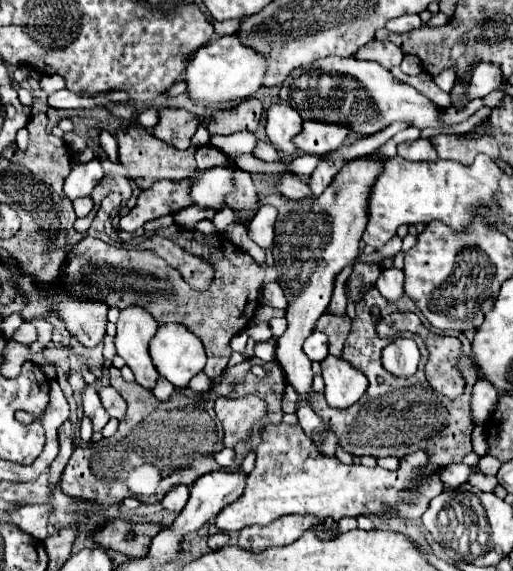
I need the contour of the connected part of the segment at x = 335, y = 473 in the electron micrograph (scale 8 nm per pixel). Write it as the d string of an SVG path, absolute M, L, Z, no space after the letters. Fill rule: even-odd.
M266 425L262 443L256 449L256 467L246 479L246 491L240 499L226 505L216 517L216 525L220 531L240 531L248 525L266 525L284 515L314 515L318 519L332 517L338 521L340 517L358 517L372 515L380 519L390 519L390 489L386 487L388 471L382 467L364 467L364 465L344 465L338 457L320 455L312 441L304 435L300 425Z

